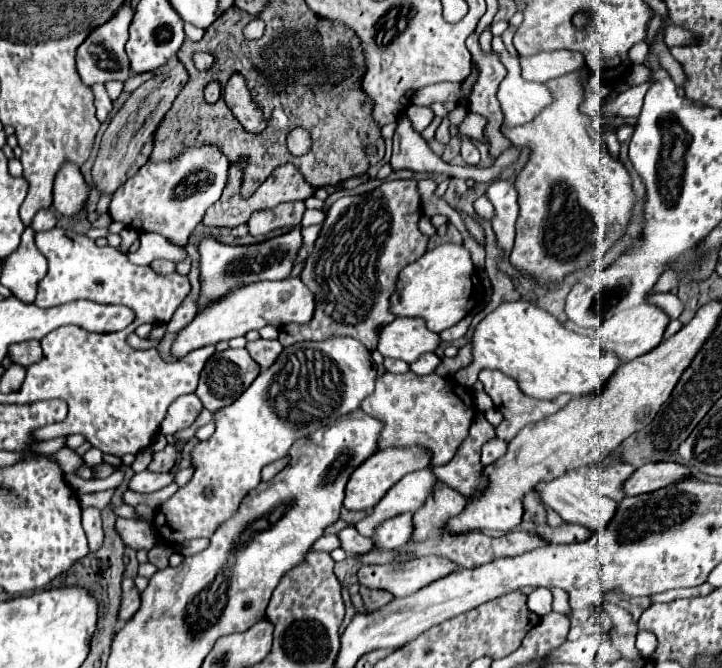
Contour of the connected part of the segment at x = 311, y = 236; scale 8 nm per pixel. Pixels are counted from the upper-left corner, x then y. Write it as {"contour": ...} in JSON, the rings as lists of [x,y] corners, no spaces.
{"contour":[[[316,224],[302,228],[303,244],[306,246],[308,253],[313,251],[317,237],[319,236],[322,224]]]}

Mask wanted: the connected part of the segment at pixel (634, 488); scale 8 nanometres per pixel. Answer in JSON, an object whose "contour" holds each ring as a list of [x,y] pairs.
{"contour":[[[653,461],[649,465],[639,467],[625,483],[623,493],[625,495],[637,495],[637,493],[649,493],[653,489],[661,489],[665,485],[671,485],[673,481],[679,481],[681,477],[691,475],[689,467],[675,463],[675,461]]]}

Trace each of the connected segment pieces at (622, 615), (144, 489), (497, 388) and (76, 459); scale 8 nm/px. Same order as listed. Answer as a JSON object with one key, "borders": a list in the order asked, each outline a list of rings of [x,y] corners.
{"borders":[[[[605,605],[605,611],[611,615],[611,621],[613,621],[613,629],[619,633],[619,635],[637,635],[637,623],[631,619],[629,611],[621,609],[619,605]]],[[[145,469],[145,471],[137,473],[137,475],[131,479],[129,489],[139,491],[139,493],[151,493],[151,491],[163,489],[165,485],[169,485],[169,483],[175,481],[175,473],[177,473],[177,469],[167,471],[167,473],[155,473],[155,471]]],[[[483,369],[479,373],[479,381],[483,383],[485,391],[493,399],[494,407],[497,407],[503,413],[503,417],[505,417],[503,423],[497,427],[497,437],[503,439],[503,441],[511,441],[525,425],[535,423],[535,421],[541,421],[549,417],[549,415],[553,415],[555,411],[563,409],[569,403],[569,399],[571,399],[571,395],[559,395],[559,397],[555,397],[552,400],[533,399],[533,397],[521,393],[518,383],[515,383],[511,377],[501,375],[499,371],[491,371],[491,369]]],[[[63,447],[61,451],[53,453],[57,457],[57,461],[61,461],[61,467],[65,469],[65,473],[73,473],[77,475],[77,469],[85,467],[87,463],[83,461],[83,457],[75,451],[75,449],[69,449],[69,447]]]]}

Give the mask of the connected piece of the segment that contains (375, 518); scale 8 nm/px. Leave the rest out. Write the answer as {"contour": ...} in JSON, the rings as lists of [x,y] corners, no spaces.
{"contour":[[[433,467],[405,475],[393,489],[389,489],[387,497],[375,505],[373,513],[355,525],[357,531],[365,537],[371,537],[381,521],[391,519],[399,513],[415,513],[429,499],[429,495],[435,493],[437,481],[439,479],[433,473]]]}

